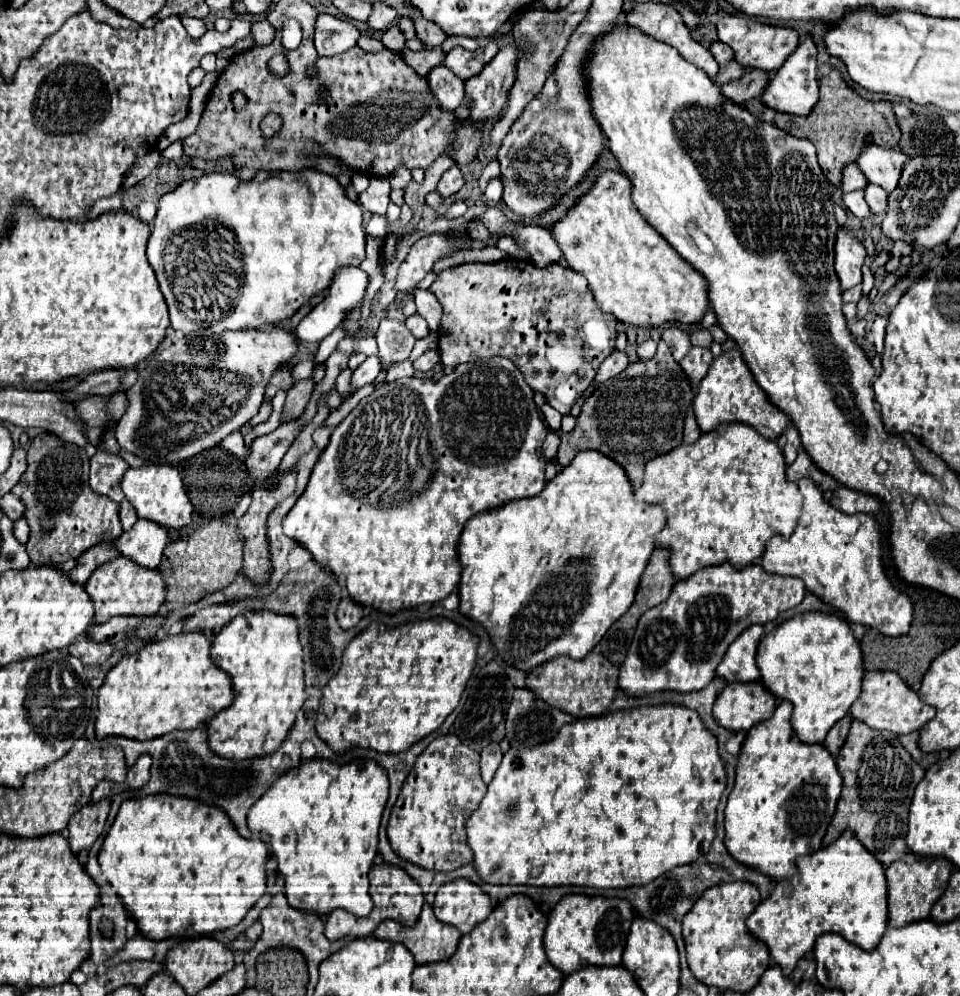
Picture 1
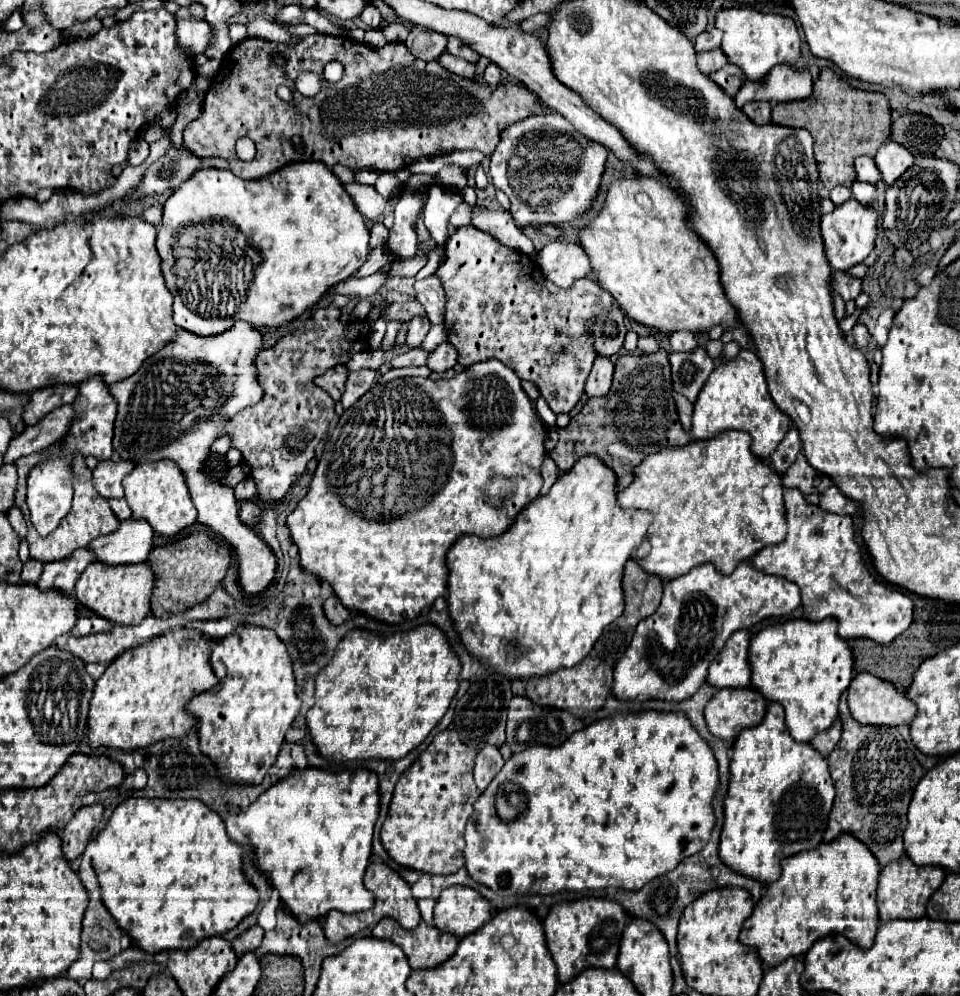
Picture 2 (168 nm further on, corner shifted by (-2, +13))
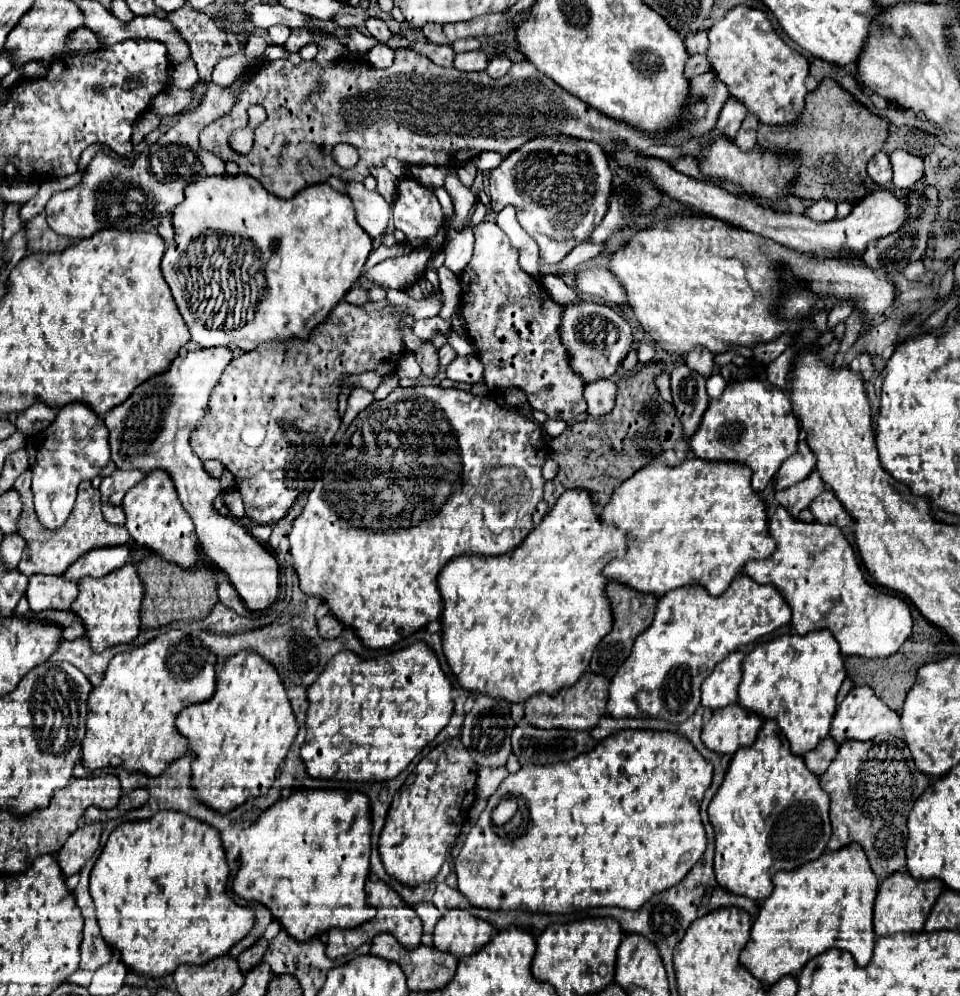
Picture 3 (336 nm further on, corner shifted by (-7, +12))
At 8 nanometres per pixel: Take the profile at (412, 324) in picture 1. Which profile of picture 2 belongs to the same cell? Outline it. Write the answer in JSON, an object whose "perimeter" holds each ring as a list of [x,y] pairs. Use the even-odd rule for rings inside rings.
{"perimeter":[[[415,316],[409,320],[409,332],[407,332],[407,344],[411,348],[419,348],[419,344],[423,342],[423,338],[427,336],[431,328],[431,322],[425,316]]]}

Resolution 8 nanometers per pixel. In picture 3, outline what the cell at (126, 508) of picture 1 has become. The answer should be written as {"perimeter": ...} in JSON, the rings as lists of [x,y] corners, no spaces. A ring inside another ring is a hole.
{"perimeter":[[[102,505],[102,513],[104,513],[104,519],[112,525],[124,525],[124,511],[122,507],[118,505]]]}

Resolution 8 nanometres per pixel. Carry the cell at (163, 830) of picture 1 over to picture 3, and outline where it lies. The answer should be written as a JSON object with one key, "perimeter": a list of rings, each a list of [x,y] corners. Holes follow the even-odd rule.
{"perimeter":[[[160,811],[148,821],[124,823],[112,831],[90,873],[90,895],[96,905],[102,937],[112,949],[120,951],[120,961],[126,969],[160,979],[184,963],[202,965],[228,955],[232,945],[250,933],[254,913],[248,907],[236,905],[226,895],[226,879],[228,863],[220,833],[184,813]]]}

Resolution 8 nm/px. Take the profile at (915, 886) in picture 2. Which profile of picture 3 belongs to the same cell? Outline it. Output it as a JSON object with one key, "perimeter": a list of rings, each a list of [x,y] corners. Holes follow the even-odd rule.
{"perimeter":[[[894,873],[888,879],[880,881],[876,903],[874,903],[874,933],[878,937],[892,933],[920,933],[924,929],[926,917],[944,891],[944,883],[930,879],[914,879],[910,873]]]}

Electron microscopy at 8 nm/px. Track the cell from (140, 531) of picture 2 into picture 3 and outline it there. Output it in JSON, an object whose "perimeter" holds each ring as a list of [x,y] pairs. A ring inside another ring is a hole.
{"perimeter":[[[120,545],[120,547],[102,547],[86,553],[76,561],[70,569],[66,569],[64,579],[68,581],[80,581],[82,577],[104,577],[110,571],[122,567],[128,563],[130,557],[130,547]]]}

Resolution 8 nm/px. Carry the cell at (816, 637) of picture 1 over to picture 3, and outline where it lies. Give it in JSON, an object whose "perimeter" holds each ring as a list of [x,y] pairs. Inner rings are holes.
{"perimeter":[[[822,629],[812,631],[808,635],[782,635],[756,645],[756,649],[744,657],[738,703],[764,719],[776,719],[778,727],[782,729],[790,743],[792,753],[804,755],[806,751],[812,751],[824,737],[828,737],[830,723],[836,711],[836,693],[844,677],[846,677],[844,657],[840,655],[840,649],[832,633]]]}

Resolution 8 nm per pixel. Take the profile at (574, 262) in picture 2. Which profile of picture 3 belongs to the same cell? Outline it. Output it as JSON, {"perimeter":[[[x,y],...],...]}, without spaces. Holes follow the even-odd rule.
{"perimeter":[[[590,269],[586,273],[580,273],[576,281],[578,281],[576,289],[580,293],[600,297],[600,301],[604,301],[606,305],[612,305],[612,307],[628,305],[628,297],[620,281],[616,281],[616,275],[612,275],[608,269]]]}

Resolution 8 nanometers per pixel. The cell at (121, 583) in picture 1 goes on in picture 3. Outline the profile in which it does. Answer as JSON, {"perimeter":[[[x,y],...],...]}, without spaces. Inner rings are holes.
{"perimeter":[[[132,563],[122,565],[120,569],[100,577],[84,577],[78,581],[78,597],[72,603],[70,611],[80,617],[86,637],[90,641],[90,649],[104,651],[114,645],[132,643],[140,631],[140,603],[144,597],[144,587],[138,579],[136,567]]]}

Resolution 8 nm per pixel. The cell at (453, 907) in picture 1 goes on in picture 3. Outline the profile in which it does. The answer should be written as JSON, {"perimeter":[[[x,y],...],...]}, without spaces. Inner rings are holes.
{"perimeter":[[[450,909],[434,929],[434,947],[464,959],[464,955],[480,951],[494,933],[496,929],[488,921],[476,919],[464,909]]]}

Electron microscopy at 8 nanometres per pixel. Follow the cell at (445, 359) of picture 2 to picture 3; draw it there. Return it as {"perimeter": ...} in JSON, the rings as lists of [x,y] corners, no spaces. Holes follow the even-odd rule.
{"perimeter":[[[470,355],[470,357],[456,357],[448,369],[446,369],[448,379],[452,381],[462,381],[462,383],[482,383],[484,381],[484,365],[480,365],[480,359]]]}

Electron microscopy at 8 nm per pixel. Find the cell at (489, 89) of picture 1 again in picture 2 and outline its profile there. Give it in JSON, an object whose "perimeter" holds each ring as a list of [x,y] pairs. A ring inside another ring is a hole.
{"perimeter":[[[491,62],[491,64],[485,68],[483,80],[485,80],[487,86],[499,86],[499,84],[501,84],[501,68]]]}

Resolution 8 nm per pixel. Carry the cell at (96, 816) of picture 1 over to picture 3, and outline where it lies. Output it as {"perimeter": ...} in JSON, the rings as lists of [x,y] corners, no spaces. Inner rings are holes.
{"perimeter":[[[94,823],[94,825],[84,825],[76,829],[68,837],[64,847],[56,855],[64,877],[76,875],[86,865],[86,861],[94,855],[94,851],[100,845],[100,833],[102,833],[102,825]]]}

